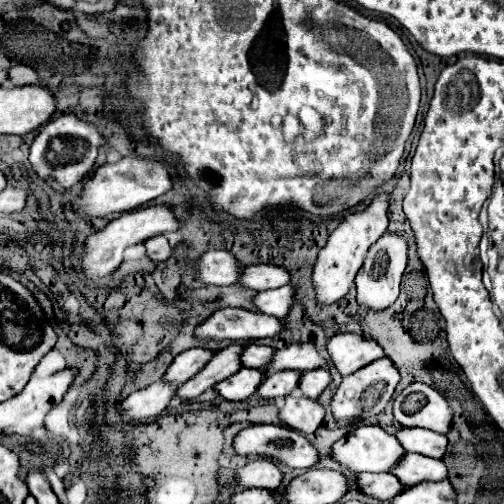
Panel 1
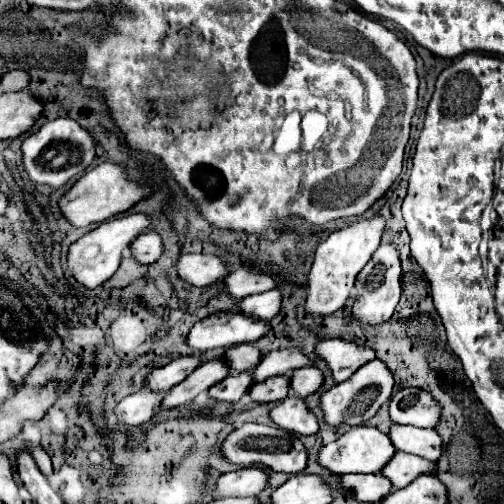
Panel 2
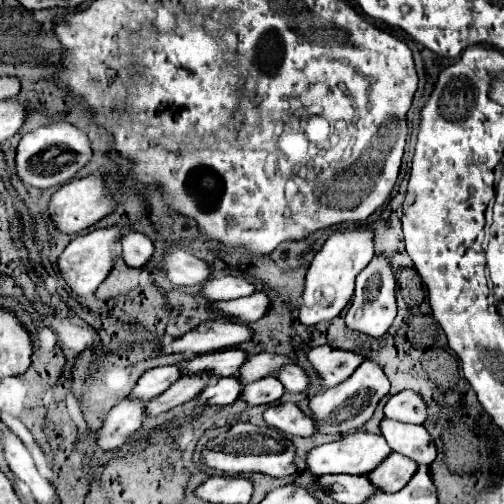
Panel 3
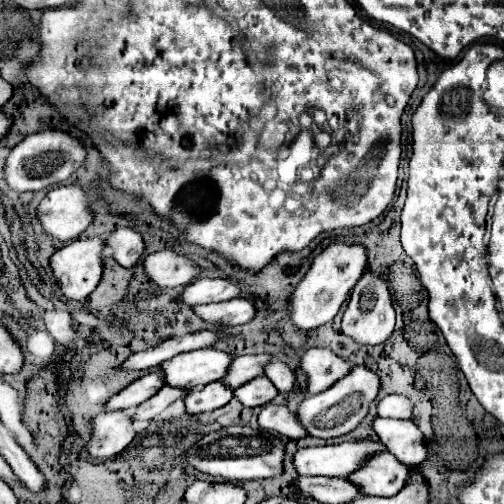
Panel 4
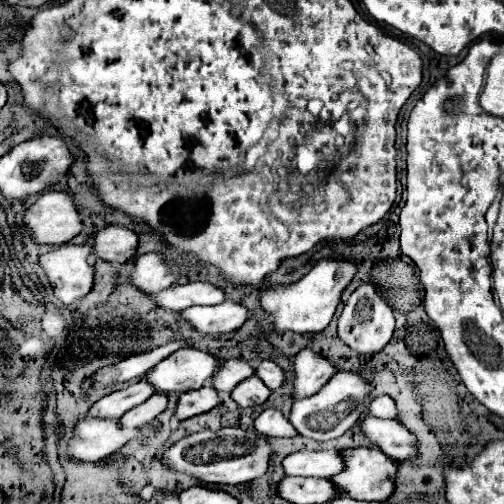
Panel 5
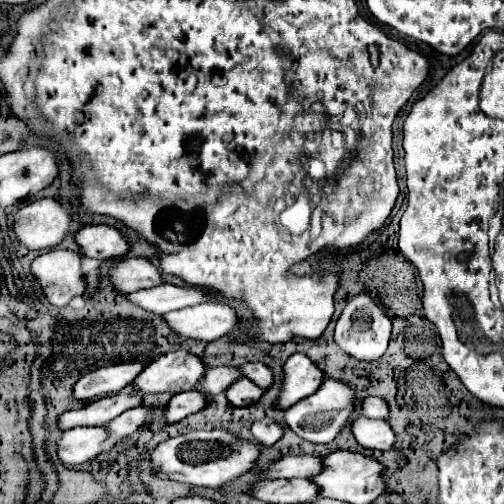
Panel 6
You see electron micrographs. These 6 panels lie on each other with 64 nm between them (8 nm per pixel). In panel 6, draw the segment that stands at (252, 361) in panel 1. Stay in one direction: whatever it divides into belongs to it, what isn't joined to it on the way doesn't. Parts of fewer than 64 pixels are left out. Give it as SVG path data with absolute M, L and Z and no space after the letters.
M180 348L156 358L134 380L134 388L144 394L156 392L186 392L196 390L206 374L206 364L200 356Z

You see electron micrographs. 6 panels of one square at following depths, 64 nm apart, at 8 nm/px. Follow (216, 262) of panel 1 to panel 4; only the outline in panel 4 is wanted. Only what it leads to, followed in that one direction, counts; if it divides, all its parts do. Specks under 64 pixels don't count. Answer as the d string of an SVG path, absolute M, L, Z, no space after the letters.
M172 250L148 254L144 258L144 270L160 288L184 286L200 276L200 266L192 258Z

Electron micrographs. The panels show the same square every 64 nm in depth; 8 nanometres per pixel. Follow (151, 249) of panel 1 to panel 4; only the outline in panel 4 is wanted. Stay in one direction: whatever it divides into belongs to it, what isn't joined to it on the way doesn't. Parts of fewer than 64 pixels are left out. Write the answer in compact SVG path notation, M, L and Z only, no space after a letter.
M118 228L106 238L106 246L112 248L114 258L124 268L134 268L146 250L142 236L130 228Z

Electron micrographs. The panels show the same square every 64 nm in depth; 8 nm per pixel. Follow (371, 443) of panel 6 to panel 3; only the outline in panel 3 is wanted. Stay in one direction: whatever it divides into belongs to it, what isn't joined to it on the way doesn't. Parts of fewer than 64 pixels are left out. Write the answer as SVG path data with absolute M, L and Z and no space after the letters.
M382 420L382 436L388 440L388 446L394 452L400 452L418 464L432 464L436 458L436 442L424 426L402 424L396 420Z

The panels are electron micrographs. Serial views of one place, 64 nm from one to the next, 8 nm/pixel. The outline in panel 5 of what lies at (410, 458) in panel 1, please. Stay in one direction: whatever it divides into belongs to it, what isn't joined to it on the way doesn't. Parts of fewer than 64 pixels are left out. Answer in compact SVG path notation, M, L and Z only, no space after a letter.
M352 448L344 452L346 470L332 476L342 496L354 500L386 500L396 484L396 462L380 448Z

